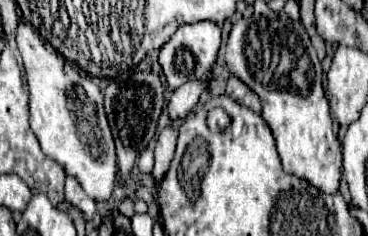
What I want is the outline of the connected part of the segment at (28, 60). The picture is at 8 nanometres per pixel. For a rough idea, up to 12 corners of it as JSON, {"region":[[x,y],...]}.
{"region":[[18,18],[30,128],[108,200],[116,152],[92,76]]}

